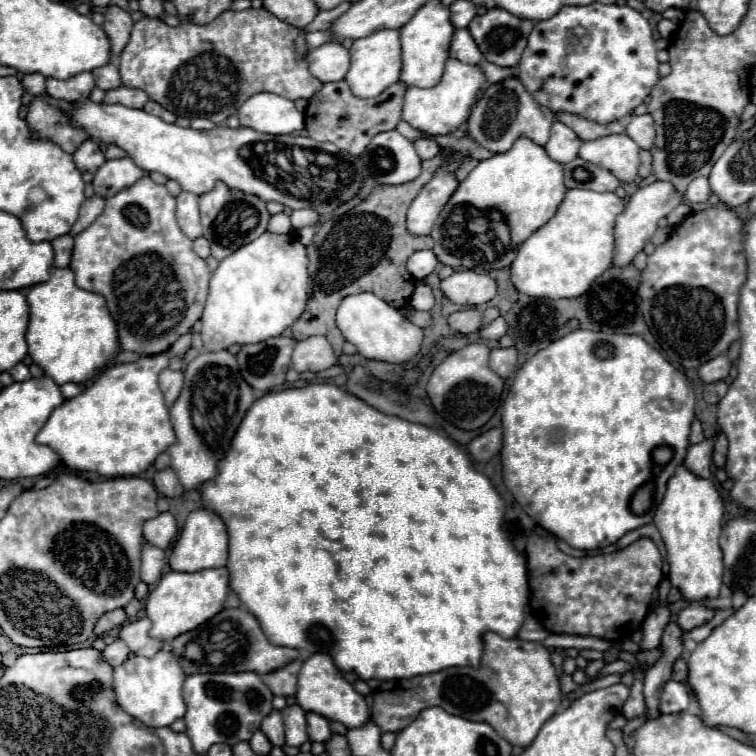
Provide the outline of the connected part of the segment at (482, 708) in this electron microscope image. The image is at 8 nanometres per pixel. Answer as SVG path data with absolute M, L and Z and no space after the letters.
M487 633L483 639L485 651L479 669L451 667L405 681L381 683L373 693L373 723L377 723L383 733L399 733L423 709L437 705L451 715L489 723L511 745L529 747L541 725L557 713L561 703L563 691L559 685L559 671L541 643L505 639L497 633Z

